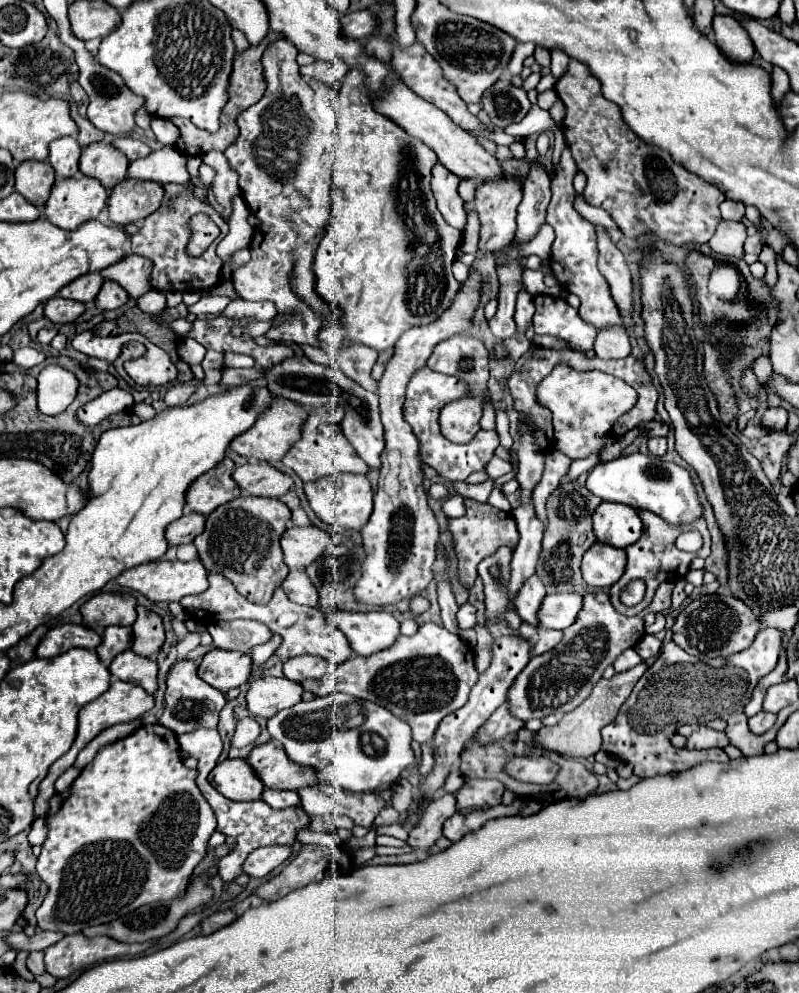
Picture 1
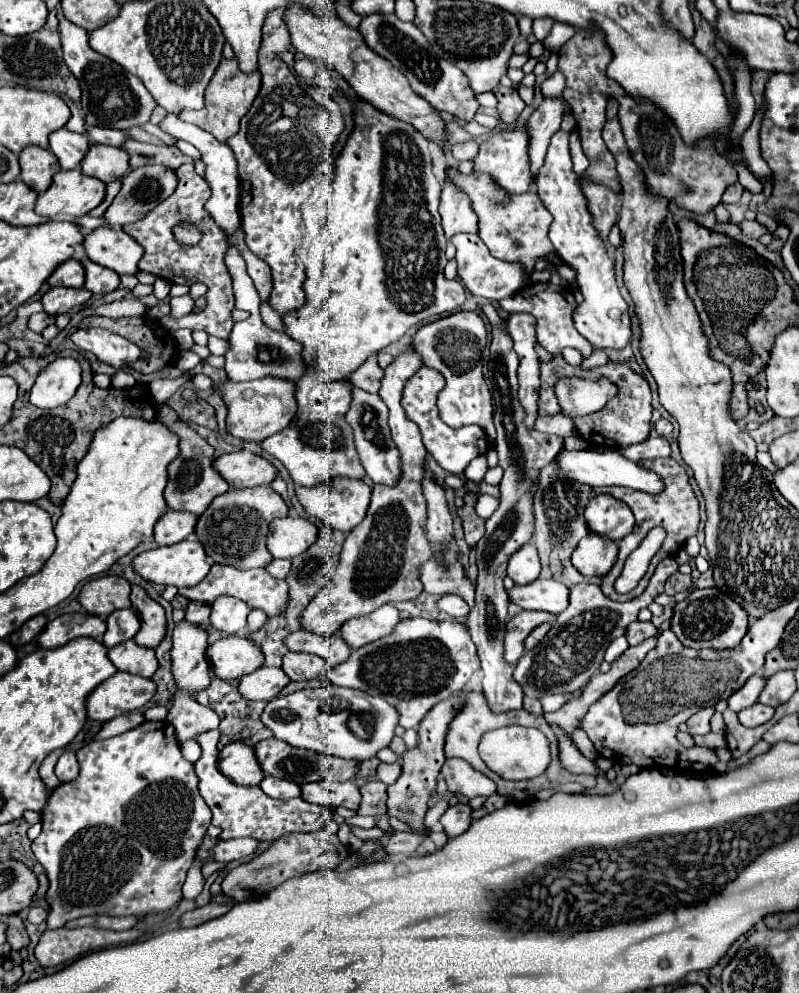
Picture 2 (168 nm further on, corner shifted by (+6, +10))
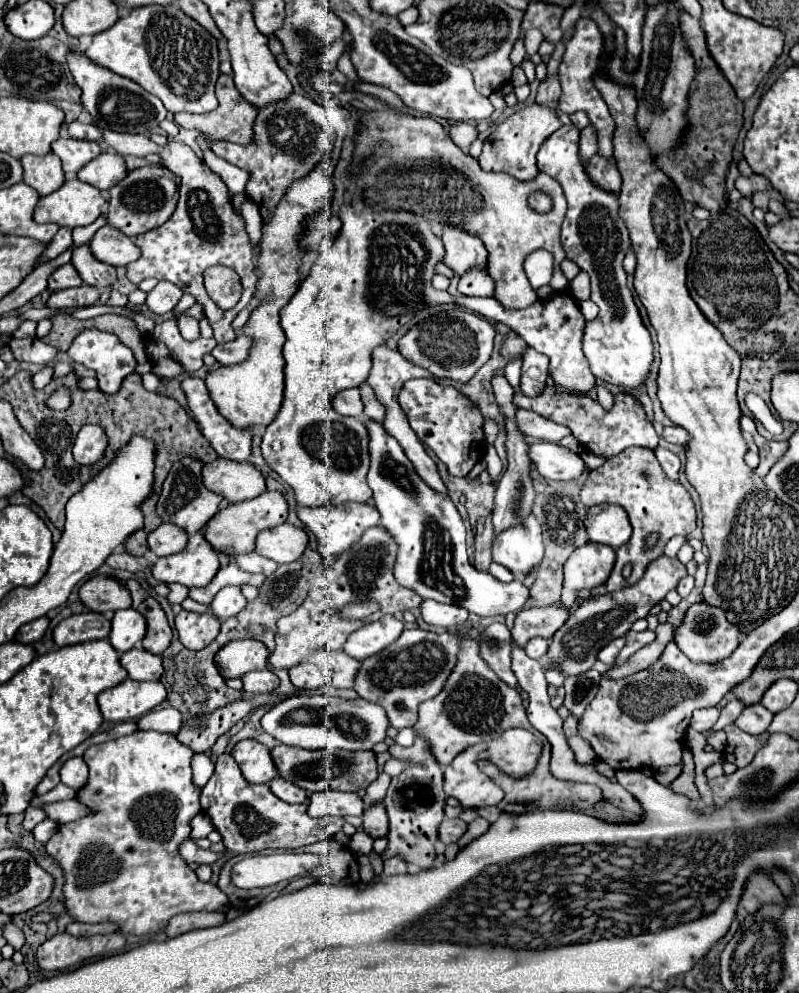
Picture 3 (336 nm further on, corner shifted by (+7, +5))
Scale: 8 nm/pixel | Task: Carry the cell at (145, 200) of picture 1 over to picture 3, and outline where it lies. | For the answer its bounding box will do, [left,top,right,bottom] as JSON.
[108,166,178,238]

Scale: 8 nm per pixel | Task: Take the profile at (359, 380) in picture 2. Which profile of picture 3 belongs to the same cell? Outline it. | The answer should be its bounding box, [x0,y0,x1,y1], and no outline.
[358,384,384,422]

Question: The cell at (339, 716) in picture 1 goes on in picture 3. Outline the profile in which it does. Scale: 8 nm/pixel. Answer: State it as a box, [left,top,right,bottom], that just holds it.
[262,694,390,750]

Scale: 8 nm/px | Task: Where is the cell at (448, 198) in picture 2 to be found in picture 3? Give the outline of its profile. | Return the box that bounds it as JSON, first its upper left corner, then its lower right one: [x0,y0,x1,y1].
[442,226,486,276]

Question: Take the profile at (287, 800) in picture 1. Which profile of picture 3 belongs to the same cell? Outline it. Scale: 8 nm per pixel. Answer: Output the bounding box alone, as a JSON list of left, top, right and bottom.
[270,776,308,804]

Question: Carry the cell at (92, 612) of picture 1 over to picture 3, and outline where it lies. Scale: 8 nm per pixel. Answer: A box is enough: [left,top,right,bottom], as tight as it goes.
[80,576,132,614]

